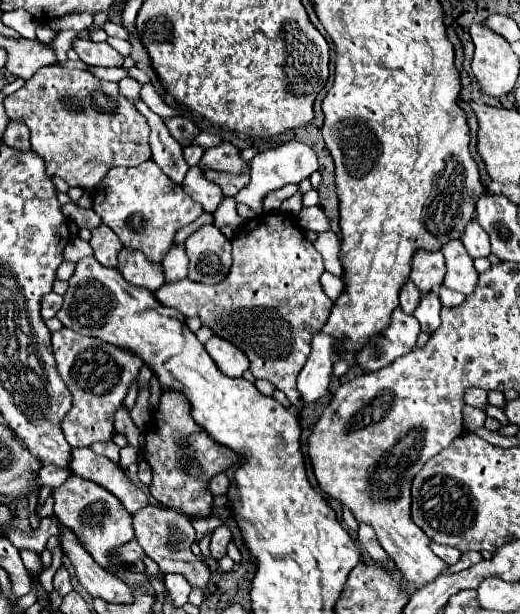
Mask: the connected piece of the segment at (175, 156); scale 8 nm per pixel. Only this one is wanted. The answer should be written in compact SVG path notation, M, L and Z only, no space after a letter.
M130 100L134 104L134 108L148 120L150 126L150 148L152 148L152 160L160 166L160 170L174 180L176 184L180 184L188 172L188 164L182 158L182 144L176 142L168 128L164 126L162 118L158 114L154 114L144 100Z

